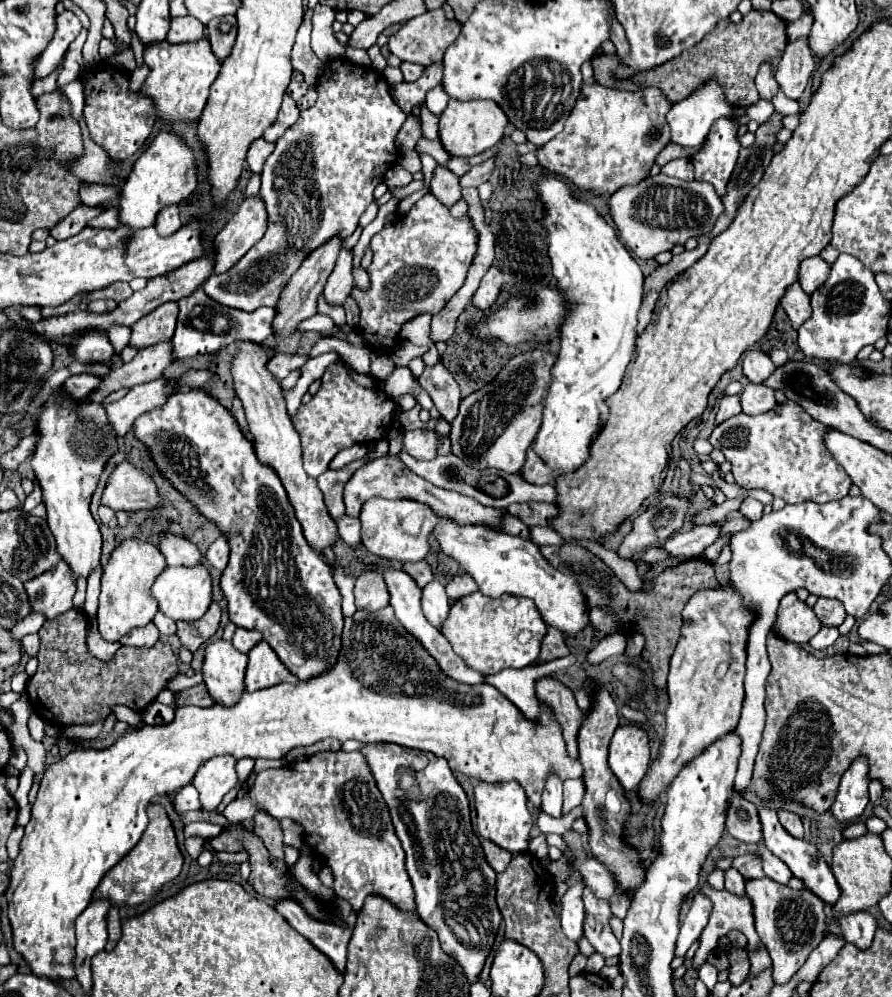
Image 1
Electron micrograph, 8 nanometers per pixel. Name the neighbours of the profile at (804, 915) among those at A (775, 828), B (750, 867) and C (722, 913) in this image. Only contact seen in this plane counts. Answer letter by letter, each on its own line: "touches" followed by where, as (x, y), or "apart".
A: touches (815, 894)
B: touches (755, 878)
C: touches (753, 921)

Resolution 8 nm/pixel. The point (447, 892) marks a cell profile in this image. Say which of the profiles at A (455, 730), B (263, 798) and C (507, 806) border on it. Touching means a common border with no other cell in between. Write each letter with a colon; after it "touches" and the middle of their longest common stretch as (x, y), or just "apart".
A: touches (414, 749)
B: touches (392, 825)
C: touches (477, 833)

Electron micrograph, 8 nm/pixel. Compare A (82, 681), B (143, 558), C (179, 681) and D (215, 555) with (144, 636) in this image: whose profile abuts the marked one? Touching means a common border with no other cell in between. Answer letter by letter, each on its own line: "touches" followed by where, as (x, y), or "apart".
A: touches (140, 646)
B: touches (133, 629)
C: apart
D: apart

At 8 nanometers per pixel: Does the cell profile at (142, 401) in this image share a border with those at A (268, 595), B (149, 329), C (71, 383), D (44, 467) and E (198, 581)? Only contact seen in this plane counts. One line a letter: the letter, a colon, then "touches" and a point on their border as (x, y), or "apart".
A: touches (160, 405)
B: apart
C: apart
D: touches (109, 421)
E: apart

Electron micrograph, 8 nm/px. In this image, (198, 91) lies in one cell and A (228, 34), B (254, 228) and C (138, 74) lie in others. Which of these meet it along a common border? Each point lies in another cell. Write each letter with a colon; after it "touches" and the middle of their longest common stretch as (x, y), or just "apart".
A: touches (211, 48)
B: apart
C: touches (148, 74)

